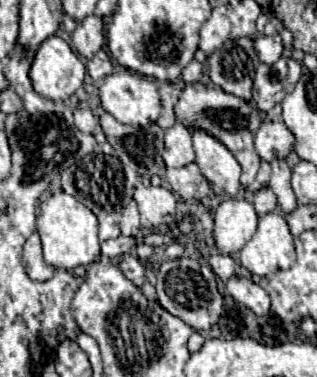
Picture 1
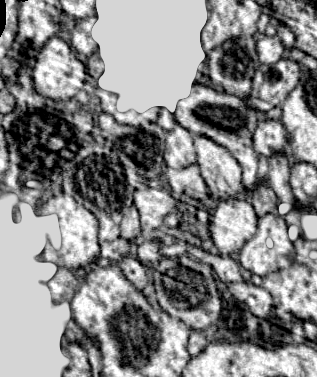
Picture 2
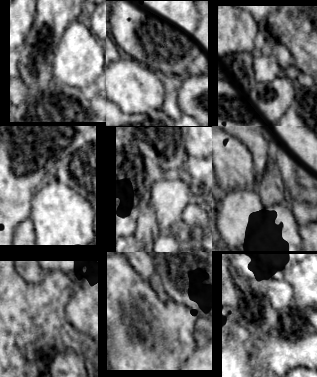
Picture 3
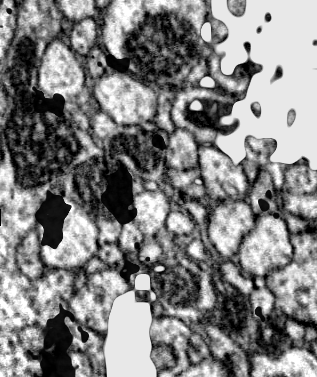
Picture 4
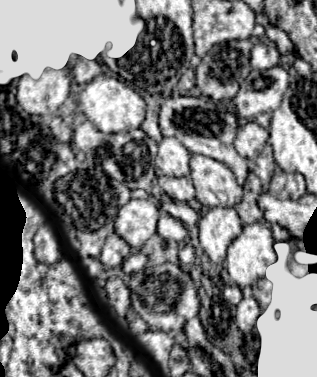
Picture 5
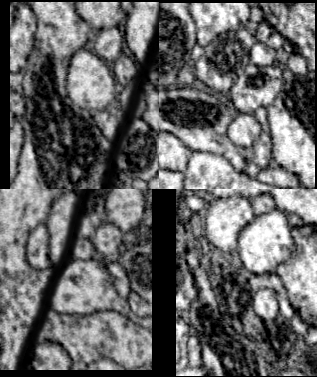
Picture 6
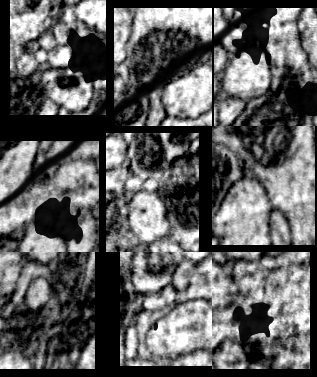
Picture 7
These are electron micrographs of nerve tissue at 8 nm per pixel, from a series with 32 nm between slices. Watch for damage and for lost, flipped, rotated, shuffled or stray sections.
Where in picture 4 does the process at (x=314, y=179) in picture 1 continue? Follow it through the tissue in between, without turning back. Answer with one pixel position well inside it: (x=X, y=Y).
(x=299, y=179)

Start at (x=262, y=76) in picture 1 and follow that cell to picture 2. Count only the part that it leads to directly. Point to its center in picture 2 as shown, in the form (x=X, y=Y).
(x=272, y=84)

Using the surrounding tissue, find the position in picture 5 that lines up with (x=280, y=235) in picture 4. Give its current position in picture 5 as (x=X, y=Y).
(x=266, y=244)

